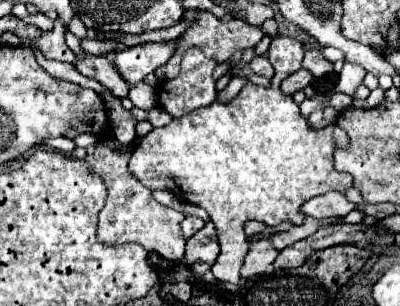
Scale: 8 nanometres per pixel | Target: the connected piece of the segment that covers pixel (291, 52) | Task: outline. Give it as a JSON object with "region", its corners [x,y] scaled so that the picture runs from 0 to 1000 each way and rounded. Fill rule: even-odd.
{"region":[[[685,59],[668,62],[653,95],[680,121],[668,173],[688,245],[675,278],[655,284],[615,271],[595,317],[570,343],[535,330],[525,350],[490,356],[455,389],[435,389],[415,415],[385,422],[345,461],[345,480],[330,500],[325,526],[330,565],[360,605],[370,605],[375,618],[420,618],[460,657],[505,676],[525,703],[540,735],[550,794],[550,833],[530,866],[530,899],[545,918],[585,931],[600,918],[600,873],[610,859],[610,840],[620,833],[620,781],[610,768],[615,722],[635,716],[665,735],[700,735],[710,722],[725,722],[735,735],[755,735],[765,703],[750,690],[750,676],[770,650],[820,624],[870,624],[880,611],[880,572],[845,565],[830,539],[835,480],[870,480],[870,435],[845,408],[825,408],[805,428],[780,422],[750,376],[735,324],[700,297],[705,258],[755,222],[760,147],[730,121],[695,114],[695,82]]]}

